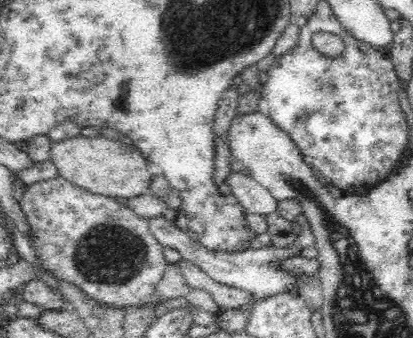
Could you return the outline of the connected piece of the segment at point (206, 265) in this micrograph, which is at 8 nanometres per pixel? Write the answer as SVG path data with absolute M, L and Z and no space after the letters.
M164 217L151 218L147 219L147 221L149 221L149 227L151 227L151 233L155 235L155 238L157 238L157 241L159 241L159 244L161 244L163 248L175 249L183 258L203 269L203 272L207 273L209 278L213 278L213 280L221 284L233 286L233 288L241 288L241 290L250 292L258 300L266 299L269 298L269 296L279 293L298 294L294 285L296 281L299 280L300 275L285 272L280 268L280 262L283 260L287 261L289 258L295 258L295 256L301 256L301 251L308 248L308 246L314 246L314 242L316 241L310 224L306 222L301 227L301 233L297 235L297 240L293 242L293 246L289 246L287 249L270 245L263 246L259 248L259 250L245 248L245 250L237 250L237 252L213 252L197 244L190 236L187 236L174 221L166 220Z

